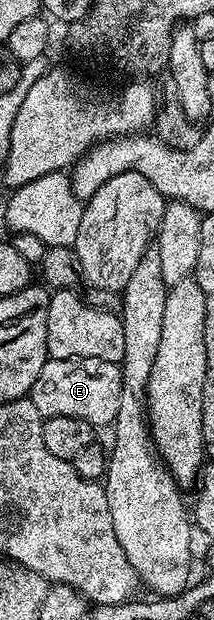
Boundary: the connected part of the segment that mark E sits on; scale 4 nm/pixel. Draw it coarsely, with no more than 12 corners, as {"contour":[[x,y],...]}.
{"contour":[[48,358],[29,398],[37,413],[114,424],[120,364]]}

